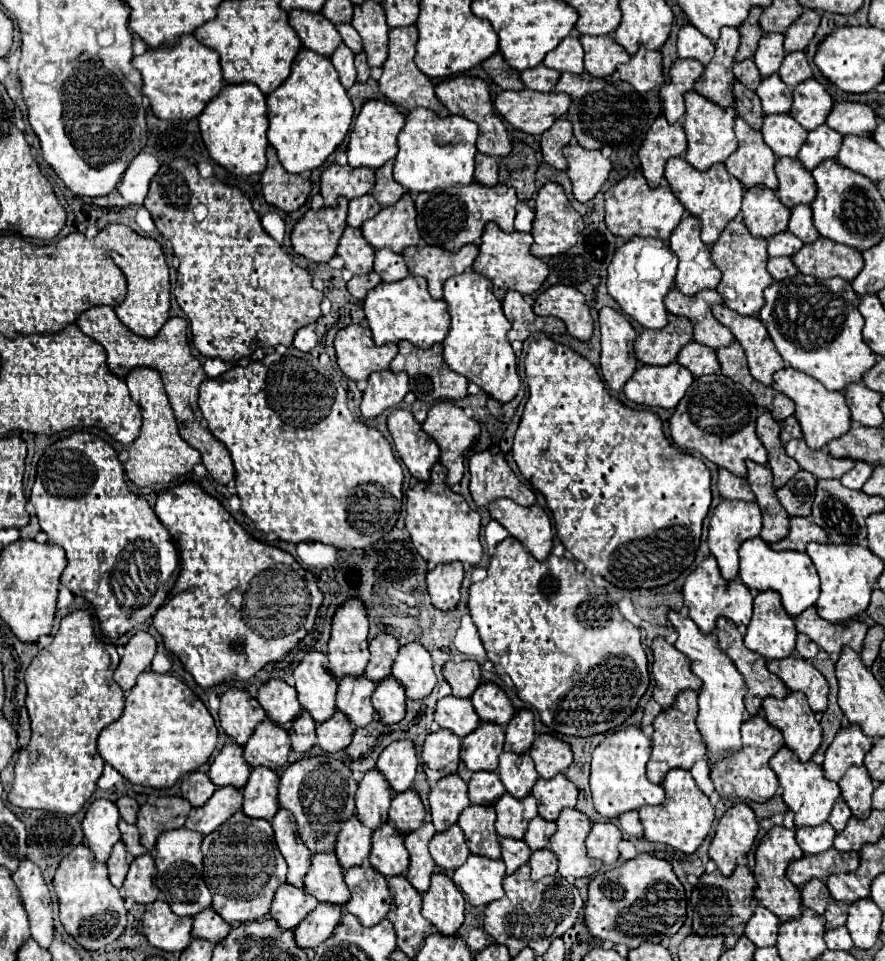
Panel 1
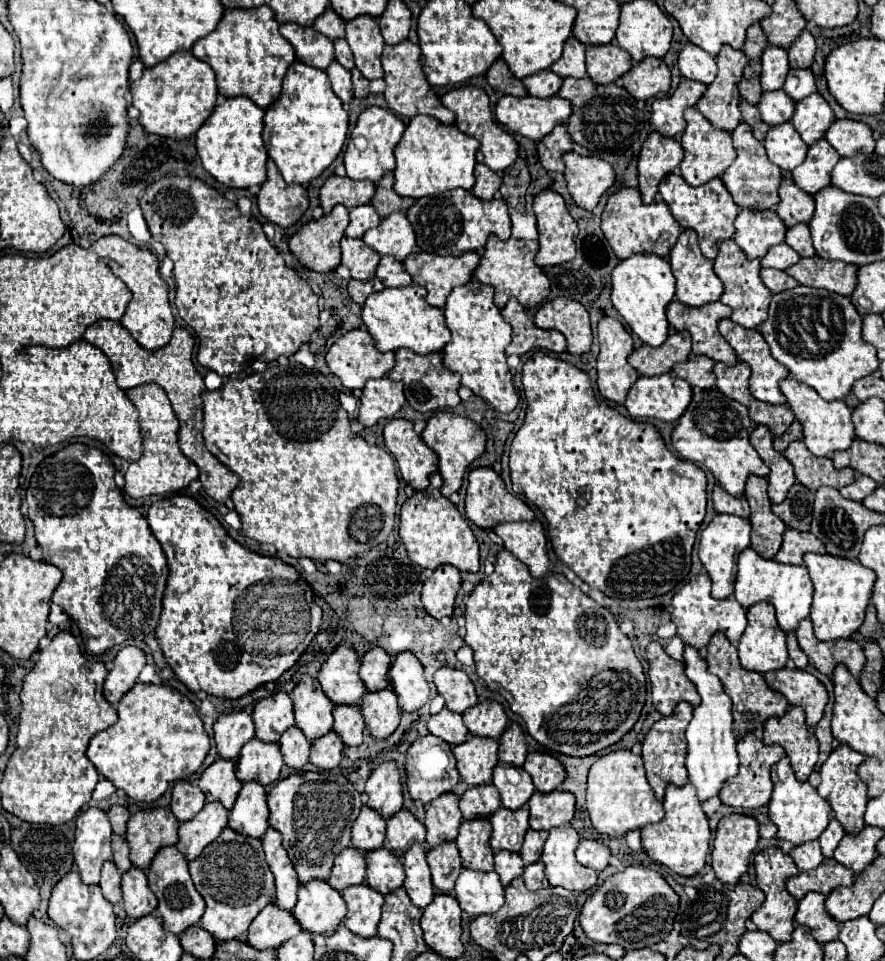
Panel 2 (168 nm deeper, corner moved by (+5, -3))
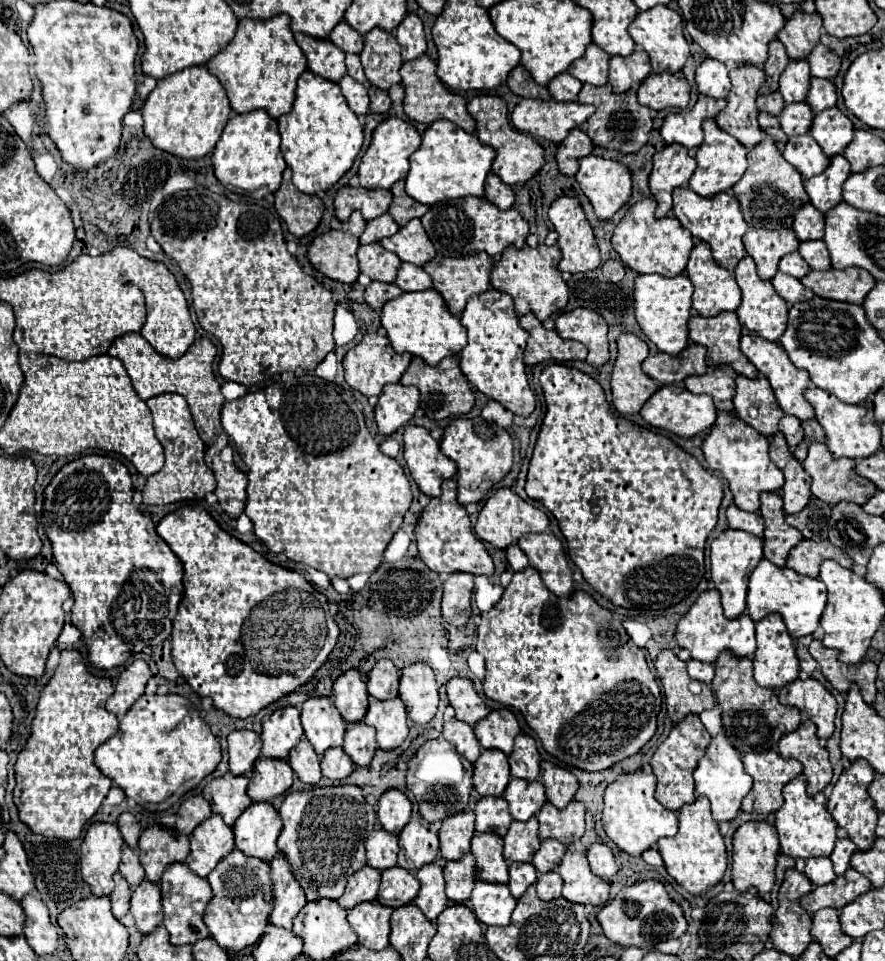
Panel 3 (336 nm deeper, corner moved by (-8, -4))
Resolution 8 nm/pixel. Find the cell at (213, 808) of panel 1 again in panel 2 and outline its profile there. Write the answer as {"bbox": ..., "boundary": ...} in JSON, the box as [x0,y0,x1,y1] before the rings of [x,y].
{"bbox":[177,803,229,859],"boundary":[[[207,803],[191,821],[179,825],[179,843],[177,849],[189,859],[197,859],[201,851],[219,837],[227,827],[229,811],[221,803]]]}

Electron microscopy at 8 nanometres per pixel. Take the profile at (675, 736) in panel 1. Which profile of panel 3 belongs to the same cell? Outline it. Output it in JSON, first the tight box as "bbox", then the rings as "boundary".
{"bbox":[650,714,710,810],"boundary":[[[688,714],[682,722],[678,722],[668,738],[664,740],[664,744],[660,744],[650,760],[654,774],[658,778],[658,788],[656,788],[656,798],[662,802],[662,806],[666,806],[668,810],[680,810],[684,804],[690,804],[696,796],[694,796],[694,770],[698,760],[704,756],[704,750],[710,742],[710,734],[704,728],[704,724],[700,722],[700,718],[696,714]]]}

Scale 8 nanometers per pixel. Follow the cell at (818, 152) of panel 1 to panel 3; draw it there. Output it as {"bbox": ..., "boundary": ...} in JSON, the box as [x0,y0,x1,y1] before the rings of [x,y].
{"bbox":[804,154,850,212],"boundary":[[[842,154],[830,158],[830,166],[826,168],[826,172],[812,176],[810,180],[804,180],[810,202],[820,212],[828,212],[828,208],[834,208],[842,200],[842,184],[848,176],[850,176],[848,160]]]}

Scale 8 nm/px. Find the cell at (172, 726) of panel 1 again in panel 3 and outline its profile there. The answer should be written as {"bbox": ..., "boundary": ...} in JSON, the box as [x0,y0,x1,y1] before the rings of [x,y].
{"bbox":[96,694,222,804],"boundary":[[[142,694],[140,700],[136,700],[120,720],[118,734],[114,734],[102,746],[98,746],[96,766],[102,770],[102,774],[106,774],[112,780],[112,784],[122,788],[124,794],[138,804],[164,802],[180,786],[186,786],[186,790],[196,788],[208,774],[216,770],[216,766],[222,760],[218,738],[212,734],[210,726],[198,714],[200,712],[192,706],[192,702],[180,694]]]}

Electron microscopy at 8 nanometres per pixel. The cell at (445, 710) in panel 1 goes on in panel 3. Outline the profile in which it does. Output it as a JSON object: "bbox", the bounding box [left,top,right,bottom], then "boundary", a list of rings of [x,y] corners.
{"bbox":[442,720,482,762],"boundary":[[[448,720],[444,722],[444,730],[442,730],[444,738],[456,746],[456,750],[470,762],[476,762],[476,758],[482,752],[482,746],[478,742],[478,738],[474,736],[474,730],[470,724],[462,722],[462,720]]]}

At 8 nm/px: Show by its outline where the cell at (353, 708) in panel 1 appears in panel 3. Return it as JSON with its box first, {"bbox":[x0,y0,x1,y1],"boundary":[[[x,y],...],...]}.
{"bbox":[342,724,376,766],"boundary":[[[346,724],[346,736],[342,744],[344,752],[356,762],[358,766],[368,766],[374,752],[376,752],[376,732],[368,728],[368,724]]]}

